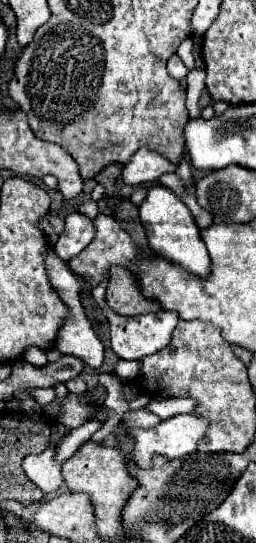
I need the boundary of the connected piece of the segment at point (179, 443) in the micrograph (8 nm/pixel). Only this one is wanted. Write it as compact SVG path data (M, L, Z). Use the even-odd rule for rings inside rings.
M196 414L172 416L172 418L162 420L158 426L148 428L148 430L132 428L132 430L128 430L130 436L134 438L134 450L132 450L130 456L140 468L148 468L152 454L164 454L166 458L180 458L180 456L186 456L186 454L194 454L198 450L198 442L206 434L206 430L208 430L206 418L196 416Z

